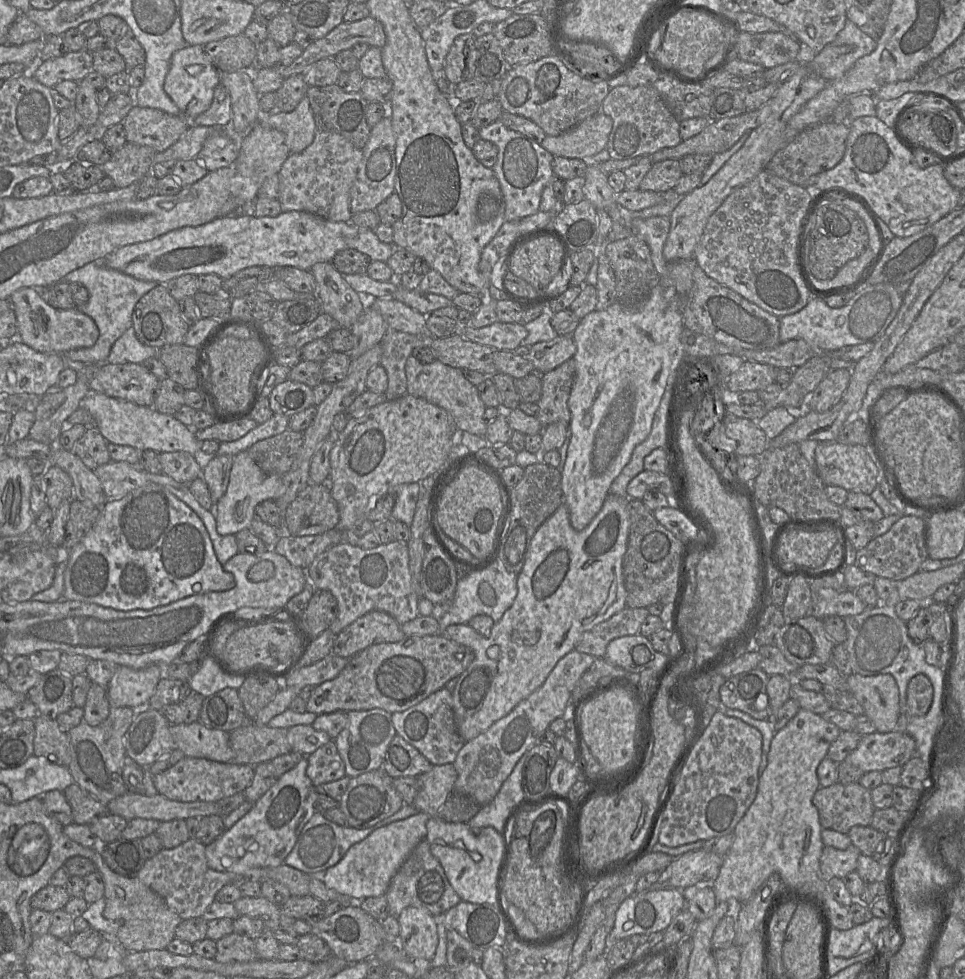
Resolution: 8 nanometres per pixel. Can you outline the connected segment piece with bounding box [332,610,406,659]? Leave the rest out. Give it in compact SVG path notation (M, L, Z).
M374 610L358 618L337 635L332 654L349 659L369 646L396 643L405 637L401 625L391 615Z

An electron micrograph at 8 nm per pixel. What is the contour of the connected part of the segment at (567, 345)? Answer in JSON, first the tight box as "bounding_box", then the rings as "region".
{"bounding_box":[527,335,576,374],"region":[[[558,335],[550,341],[538,342],[531,346],[527,358],[534,367],[534,372],[545,374],[566,360],[573,358],[576,345],[572,336]]]}

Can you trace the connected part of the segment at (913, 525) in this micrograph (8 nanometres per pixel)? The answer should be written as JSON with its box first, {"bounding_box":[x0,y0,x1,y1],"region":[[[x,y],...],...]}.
{"bounding_box":[855,515,929,581],"region":[[[914,515],[902,516],[883,535],[874,537],[866,547],[856,553],[855,565],[860,569],[894,581],[904,580],[920,571],[920,566],[929,556],[925,539],[925,520]]]}

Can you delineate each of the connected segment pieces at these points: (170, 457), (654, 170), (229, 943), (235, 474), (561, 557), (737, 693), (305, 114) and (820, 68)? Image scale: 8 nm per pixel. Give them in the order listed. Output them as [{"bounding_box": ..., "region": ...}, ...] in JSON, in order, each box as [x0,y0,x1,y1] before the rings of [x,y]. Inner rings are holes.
[{"bounding_box":[158,452,201,485],"region":[[[184,452],[158,453],[162,473],[173,478],[180,484],[188,485],[196,477],[201,477],[200,459]]]},{"bounding_box":[639,159,682,192],"region":[[[667,159],[656,162],[642,179],[639,189],[665,192],[674,189],[682,175],[679,160]]]},{"bounding_box":[214,932,259,963],"region":[[[235,932],[216,941],[217,952],[214,960],[220,963],[248,962],[259,959],[255,940]]]},{"bounding_box":[214,451,284,535],"region":[[[248,451],[233,456],[229,483],[224,495],[214,505],[217,531],[221,535],[235,535],[243,529],[250,529],[256,517],[255,509],[265,500],[276,500],[284,493],[282,476],[267,474],[250,457]]]},{"bounding_box":[441,493,630,742],"region":[[[609,493],[599,513],[581,531],[572,527],[569,510],[562,503],[533,536],[528,556],[518,574],[518,594],[501,620],[494,623],[490,635],[481,635],[469,624],[450,625],[442,630],[441,635],[471,648],[475,654],[452,692],[455,725],[465,742],[485,732],[537,690],[557,662],[575,649],[586,631],[627,607],[623,558],[630,528],[629,500],[629,497]]]},{"bounding_box":[720,668,771,720],"region":[[[760,668],[729,678],[720,688],[722,705],[767,720],[771,707],[767,695],[769,675]]]},{"bounding_box":[260,95,316,154],"region":[[[307,95],[291,112],[274,111],[262,115],[260,124],[284,133],[290,154],[305,150],[313,142],[316,134],[316,123]]]},{"bounding_box":[802,20,877,81],"region":[[[847,20],[844,28],[838,33],[837,38],[833,42],[828,43],[809,64],[802,66],[809,66],[827,81],[836,80],[852,68],[858,59],[872,53],[876,47],[877,41],[861,31],[852,21]]]}]

